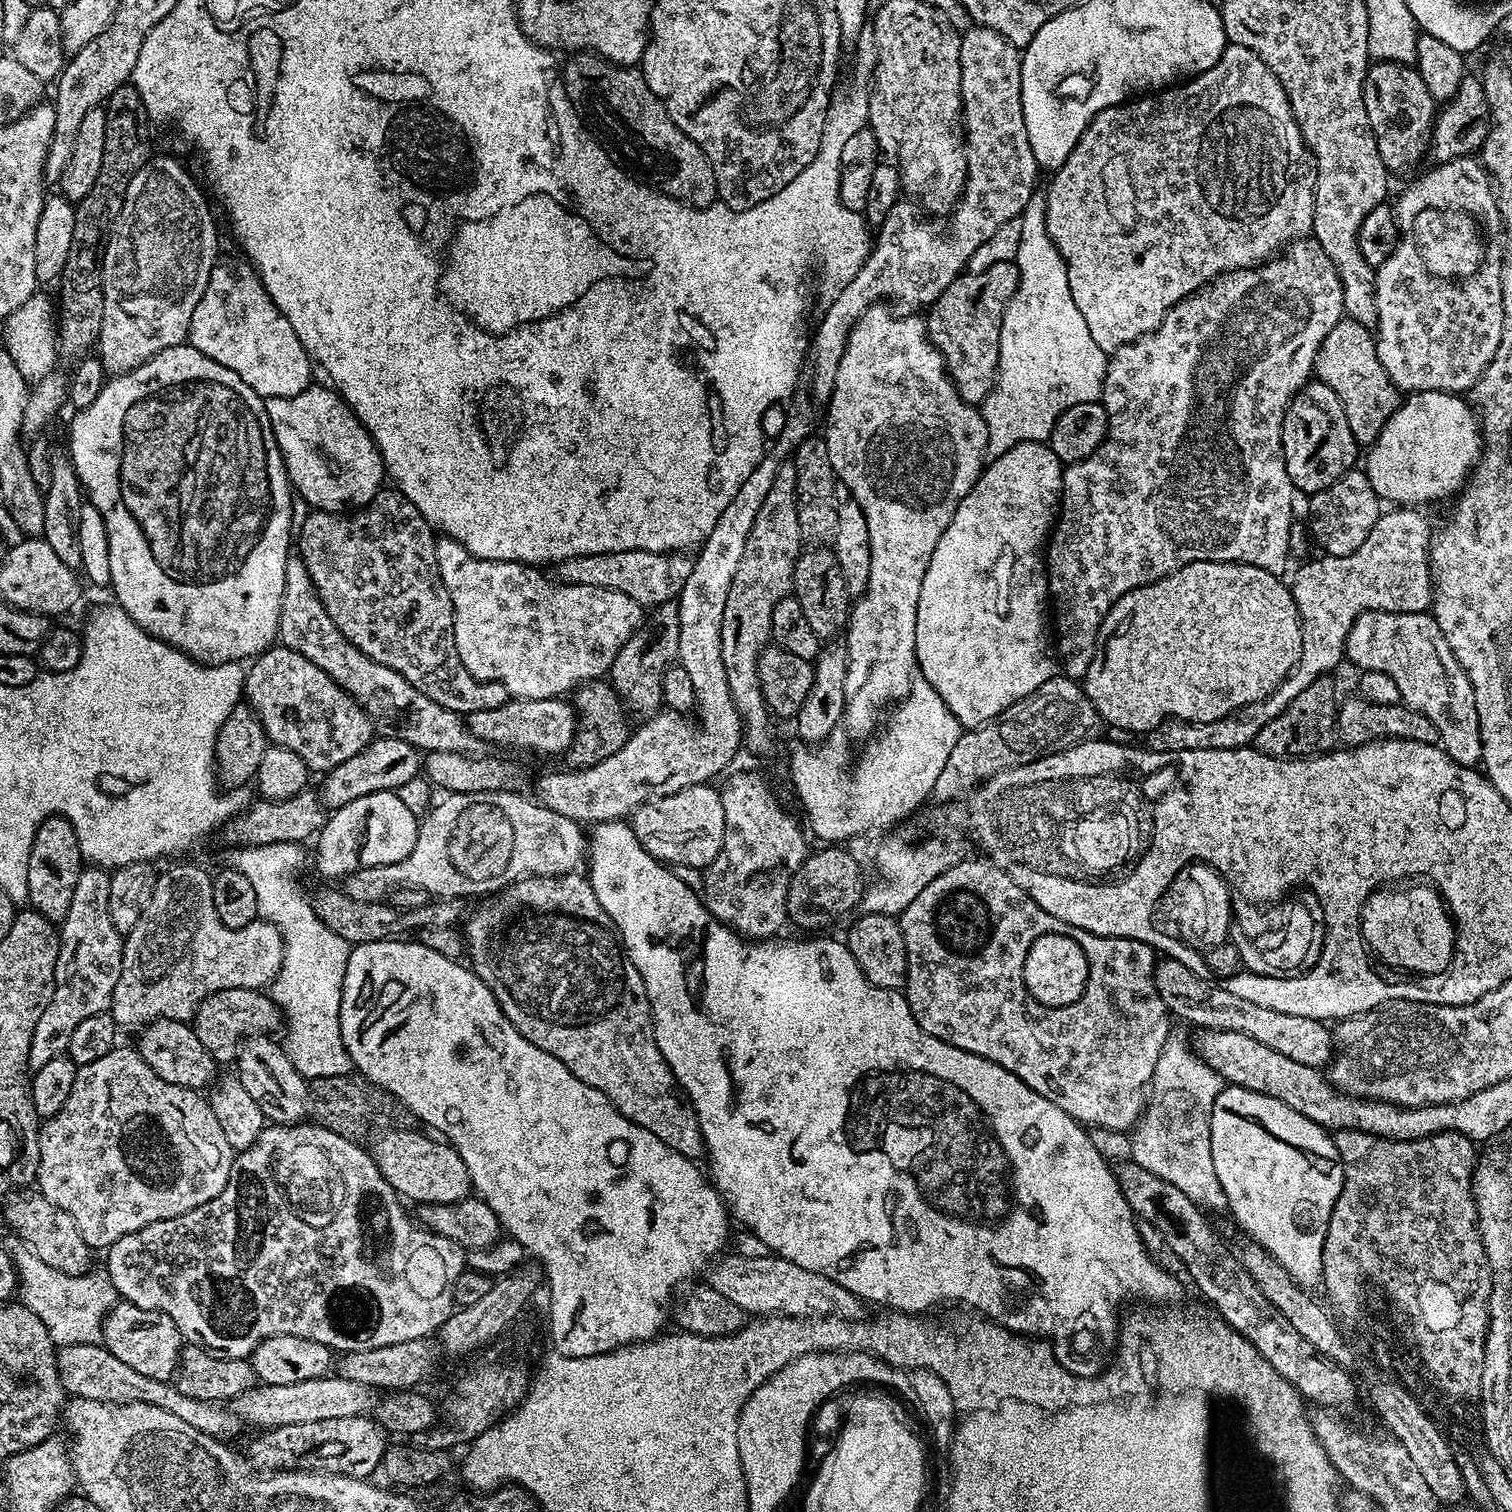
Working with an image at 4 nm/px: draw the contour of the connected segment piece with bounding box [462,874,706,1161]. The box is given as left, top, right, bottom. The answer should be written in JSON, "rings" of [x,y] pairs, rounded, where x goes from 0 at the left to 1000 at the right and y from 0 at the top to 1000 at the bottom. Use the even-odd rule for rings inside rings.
{"rings":[[[376,578],[374,579],[350,579],[346,582],[341,583],[341,585],[334,587],[333,590],[327,591],[325,594],[321,595],[320,598],[312,606],[309,606],[306,614],[306,618],[308,622],[308,631],[311,636],[311,640],[314,643],[322,653],[327,657],[327,660],[331,663],[331,667],[335,671],[335,673],[339,679],[345,683],[353,692],[361,694],[361,697],[366,697],[369,702],[372,702],[382,712],[388,718],[393,718],[401,724],[401,726],[407,732],[415,741],[419,741],[422,745],[430,747],[433,753],[440,755],[448,763],[454,765],[456,767],[462,768],[466,764],[466,751],[463,747],[463,743],[460,739],[460,735],[458,733],[458,728],[452,724],[447,714],[444,712],[443,705],[440,700],[438,700],[438,694],[435,694],[434,685],[431,681],[431,666],[427,657],[427,652],[425,649],[425,644],[419,639],[419,636],[416,634],[415,630],[411,626],[411,622],[406,613],[403,604],[398,602],[398,597],[392,588],[391,581],[388,579]]]}

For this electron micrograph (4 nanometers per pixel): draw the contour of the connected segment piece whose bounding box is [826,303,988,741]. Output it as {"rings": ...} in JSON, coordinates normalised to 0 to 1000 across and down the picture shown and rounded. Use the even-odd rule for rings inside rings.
{"rings":[[[584,200],[577,201],[567,210],[560,226],[560,231],[557,234],[557,239],[554,242],[554,250],[550,259],[550,265],[547,265],[548,270],[548,297],[549,298],[549,308],[552,308],[554,318],[563,325],[563,330],[571,338],[573,348],[575,351],[575,382],[574,390],[563,400],[563,407],[560,415],[560,428],[561,429],[561,442],[560,443],[560,456],[558,457],[558,476],[558,481],[560,486],[565,490],[572,490],[583,481],[586,472],[596,463],[599,463],[603,456],[604,445],[606,444],[606,438],[606,407],[607,406],[607,393],[610,393],[610,382],[612,382],[612,377],[615,374],[615,369],[618,366],[618,361],[620,361],[620,356],[628,348],[636,329],[642,327],[646,316],[652,307],[653,298],[653,282],[651,278],[650,272],[645,267],[640,267],[634,261],[632,254],[624,242],[623,234],[617,229],[614,224],[614,215],[608,208],[598,208],[601,209],[592,209],[589,203]]]}

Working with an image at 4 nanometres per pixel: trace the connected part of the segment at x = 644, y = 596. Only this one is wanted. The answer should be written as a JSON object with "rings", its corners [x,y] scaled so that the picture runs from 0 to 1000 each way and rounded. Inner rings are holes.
{"rings":[[[394,365],[390,368],[380,368],[367,374],[366,381],[370,386],[382,388],[396,388],[401,390],[409,390],[424,401],[433,401],[446,397],[450,394],[454,382],[456,382],[458,368],[455,366],[427,365]]]}

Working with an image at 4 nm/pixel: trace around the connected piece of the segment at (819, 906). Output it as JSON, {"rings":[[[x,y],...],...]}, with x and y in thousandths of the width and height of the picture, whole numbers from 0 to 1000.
{"rings":[[[545,560],[543,563],[538,563],[532,569],[532,572],[524,579],[521,587],[521,608],[529,614],[545,614],[552,608],[556,608],[563,600],[571,596],[573,589],[573,581],[569,577],[569,571],[560,563],[558,560]]]}

